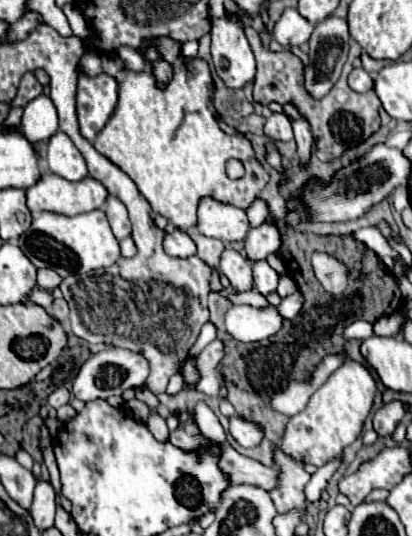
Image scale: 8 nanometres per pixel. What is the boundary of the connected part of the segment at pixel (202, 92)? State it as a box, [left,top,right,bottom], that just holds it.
[93,38,269,232]

